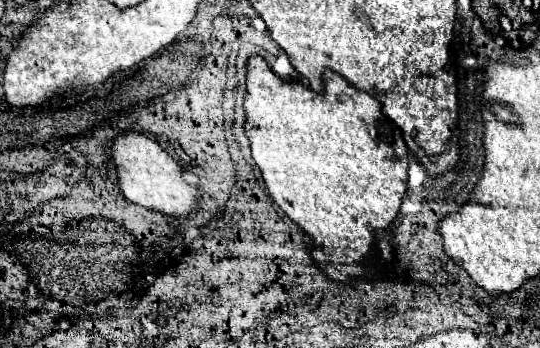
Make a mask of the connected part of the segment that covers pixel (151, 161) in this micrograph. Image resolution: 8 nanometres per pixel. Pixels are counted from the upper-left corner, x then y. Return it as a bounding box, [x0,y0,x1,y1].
[112,133,202,217]

